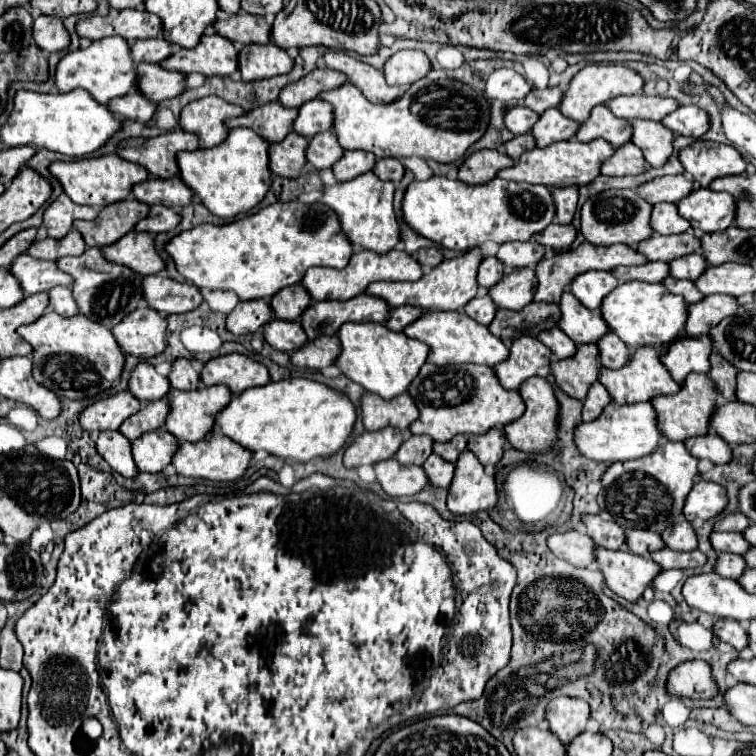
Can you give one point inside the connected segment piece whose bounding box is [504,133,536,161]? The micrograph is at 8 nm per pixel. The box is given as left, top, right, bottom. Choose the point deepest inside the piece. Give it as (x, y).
(515, 148)

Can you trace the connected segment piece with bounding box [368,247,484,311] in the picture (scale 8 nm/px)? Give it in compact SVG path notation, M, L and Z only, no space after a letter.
M476 247L476 249L470 249L468 253L464 253L462 257L442 261L436 269L432 269L428 275L424 275L422 279L418 279L414 283L384 283L384 281L372 283L368 287L368 293L386 299L390 307L414 305L414 307L432 309L432 311L458 311L458 309L464 309L464 305L470 299L476 297L476 291L478 291L476 273L478 273L478 265L482 263L482 259L484 259L484 255Z

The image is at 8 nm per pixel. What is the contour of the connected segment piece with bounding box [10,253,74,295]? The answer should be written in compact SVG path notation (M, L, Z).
M22 253L14 263L10 273L20 281L22 289L28 295L34 293L42 293L42 291L50 291L56 285L64 285L64 287L72 287L72 277L64 271L58 269L58 265L54 261L42 261L36 257L30 257L28 253Z

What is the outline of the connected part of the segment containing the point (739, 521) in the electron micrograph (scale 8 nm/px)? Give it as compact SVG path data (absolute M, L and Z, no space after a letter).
M734 513L734 515L724 515L716 521L714 531L736 531L736 533L744 533L744 529L750 527L750 519L742 513Z

